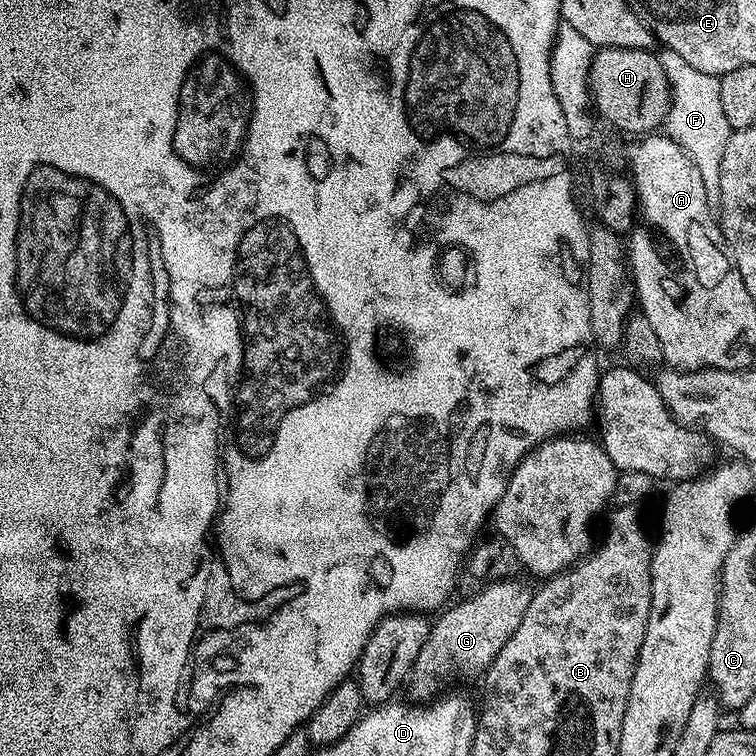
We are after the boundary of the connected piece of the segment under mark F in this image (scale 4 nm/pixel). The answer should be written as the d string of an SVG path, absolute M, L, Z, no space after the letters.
M664 50L659 53L659 57L662 70L666 70L666 78L672 83L666 135L683 148L694 166L698 166L698 174L702 174L702 182L706 186L706 202L712 209L719 209L722 154L726 154L726 142L730 142L734 131L726 118L719 79L702 74L702 70L694 70L694 66L690 66L682 54Z

